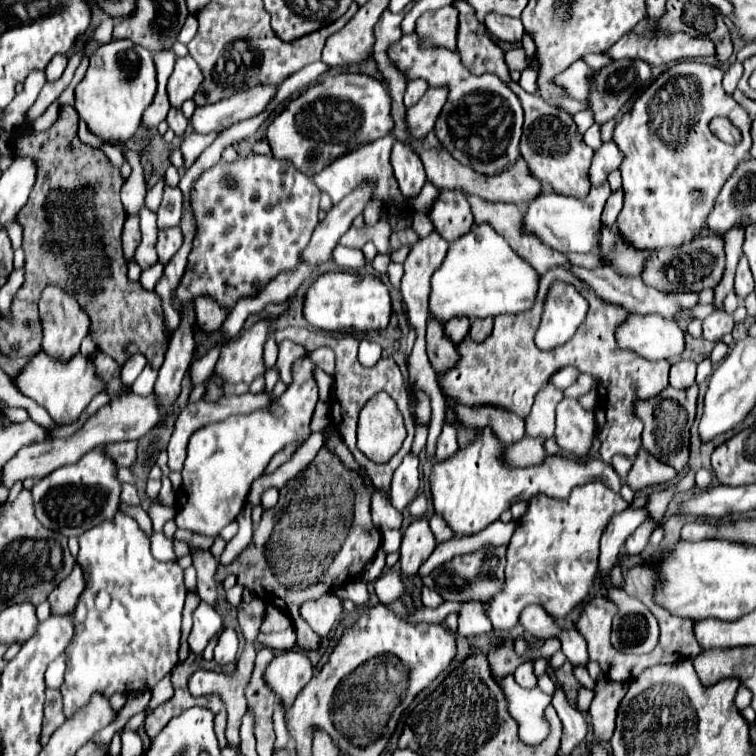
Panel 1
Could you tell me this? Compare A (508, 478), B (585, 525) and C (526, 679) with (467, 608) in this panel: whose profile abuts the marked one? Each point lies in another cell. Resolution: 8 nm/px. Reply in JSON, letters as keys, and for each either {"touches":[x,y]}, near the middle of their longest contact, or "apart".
{"A":"apart","B":{"touches":[489,618]},"C":"apart"}

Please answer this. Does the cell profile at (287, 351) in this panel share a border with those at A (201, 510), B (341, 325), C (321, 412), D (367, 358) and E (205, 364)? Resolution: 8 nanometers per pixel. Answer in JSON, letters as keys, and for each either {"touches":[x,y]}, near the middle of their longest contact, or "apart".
{"A":{"touches":[293,367]},"B":"apart","C":"apart","D":"apart","E":"apart"}

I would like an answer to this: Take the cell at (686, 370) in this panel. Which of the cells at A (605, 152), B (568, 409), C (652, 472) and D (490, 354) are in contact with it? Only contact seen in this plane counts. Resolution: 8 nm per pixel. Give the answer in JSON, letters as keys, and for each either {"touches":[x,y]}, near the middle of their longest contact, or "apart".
{"A":"apart","B":"apart","C":"apart","D":{"touches":[669,374]}}

